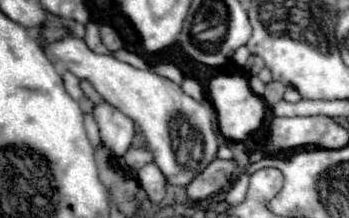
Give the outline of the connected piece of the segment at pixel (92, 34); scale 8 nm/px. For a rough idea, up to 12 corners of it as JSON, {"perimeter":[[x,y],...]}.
{"perimeter":[[98,24],[86,26],[86,44],[96,54],[112,54],[100,40]]}

